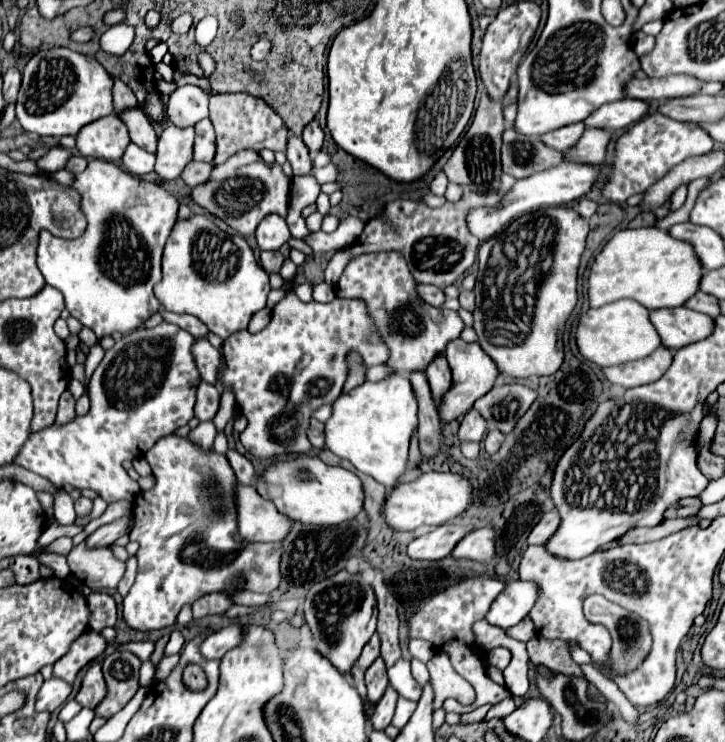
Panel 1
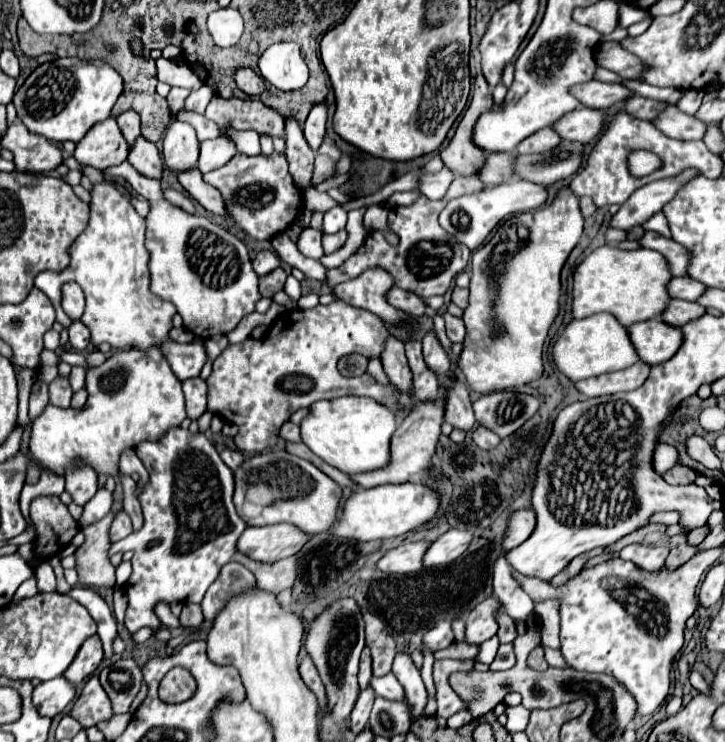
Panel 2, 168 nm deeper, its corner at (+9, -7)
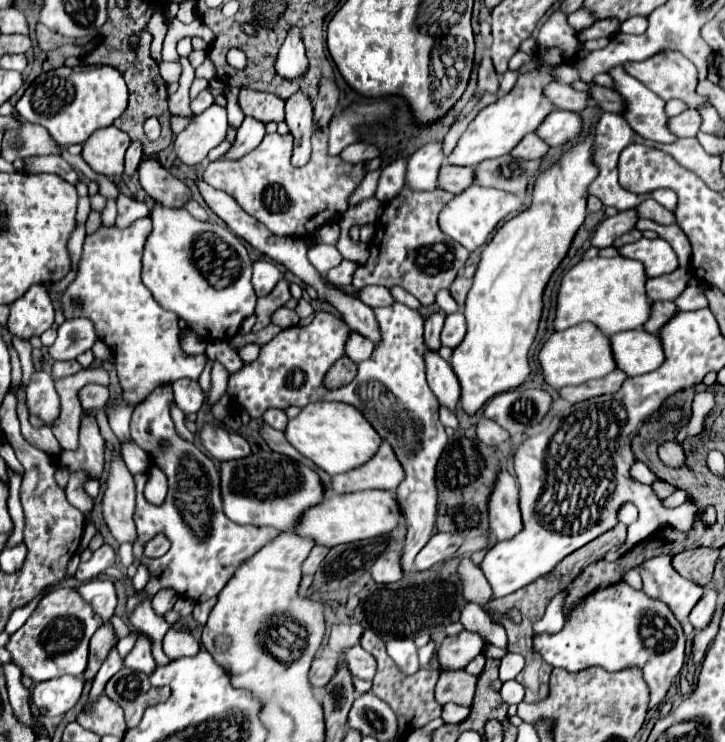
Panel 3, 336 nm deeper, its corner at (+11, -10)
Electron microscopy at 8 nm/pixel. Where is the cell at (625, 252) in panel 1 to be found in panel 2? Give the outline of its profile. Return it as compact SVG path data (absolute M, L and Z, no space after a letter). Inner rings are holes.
M610 245L598 247L574 271L572 315L574 319L584 319L596 313L610 313L624 327L660 317L670 301L670 295L666 295L666 283L670 277L666 259L652 249L620 251Z

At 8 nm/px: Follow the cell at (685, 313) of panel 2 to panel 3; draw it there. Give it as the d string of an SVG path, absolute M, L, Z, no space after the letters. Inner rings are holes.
M654 302L652 304L652 316L650 320L644 324L644 330L652 332L652 334L658 334L662 330L662 326L666 322L670 322L670 318L678 312L676 304L674 302Z

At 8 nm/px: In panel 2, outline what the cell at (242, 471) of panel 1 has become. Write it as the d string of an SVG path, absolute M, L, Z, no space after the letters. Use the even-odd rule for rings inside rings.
M224 449L222 453L222 461L234 471L234 467L238 467L238 463L242 463L242 459L244 459L244 455L240 453L240 451L232 451L232 449Z

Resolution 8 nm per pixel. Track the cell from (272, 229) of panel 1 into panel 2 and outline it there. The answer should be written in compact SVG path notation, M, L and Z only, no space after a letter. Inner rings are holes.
M260 251L254 259L254 271L258 277L264 277L280 267L280 257L272 251Z

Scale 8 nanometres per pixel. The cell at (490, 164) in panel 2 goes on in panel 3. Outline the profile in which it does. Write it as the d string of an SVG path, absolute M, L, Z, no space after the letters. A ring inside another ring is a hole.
M442 164L440 168L440 176L438 176L438 188L448 190L452 194L460 194L464 192L468 186L474 184L474 168L458 168L452 164Z

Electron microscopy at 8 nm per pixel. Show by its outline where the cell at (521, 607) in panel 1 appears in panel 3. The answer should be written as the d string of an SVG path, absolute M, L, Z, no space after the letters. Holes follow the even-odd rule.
M462 630L456 636L446 636L442 646L438 648L438 660L440 666L446 670L458 670L466 668L466 664L478 656L484 648L484 640L478 632Z

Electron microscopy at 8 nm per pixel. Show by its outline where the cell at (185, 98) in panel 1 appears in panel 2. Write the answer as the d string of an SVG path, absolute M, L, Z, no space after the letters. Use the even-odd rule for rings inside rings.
M202 85L200 89L196 89L196 91L190 93L190 97L186 99L184 107L186 107L188 111L196 111L196 113L202 115L202 113L204 113L204 107L210 103L212 97L214 97L212 87L210 87L210 85Z

